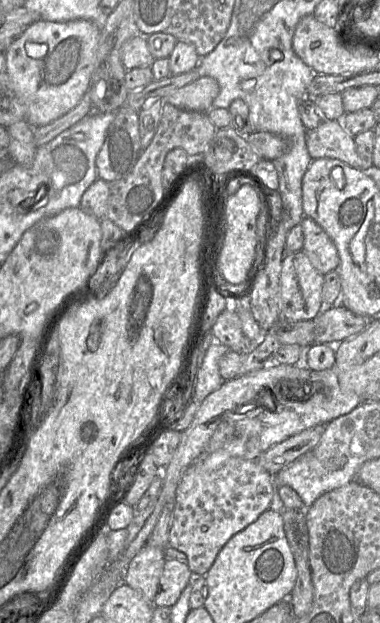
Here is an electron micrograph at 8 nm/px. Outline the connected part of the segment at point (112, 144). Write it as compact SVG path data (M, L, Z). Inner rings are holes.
M121 107L115 112L96 157L98 178L114 182L129 174L141 154L139 112Z

